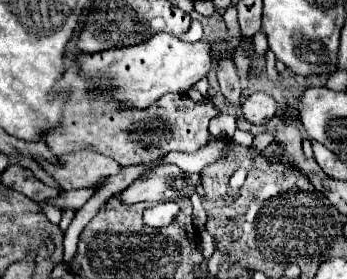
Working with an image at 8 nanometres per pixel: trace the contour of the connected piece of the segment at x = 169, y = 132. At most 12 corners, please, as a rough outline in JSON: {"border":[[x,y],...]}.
{"border":[[71,66],[55,156],[95,150],[121,166],[209,142],[213,102],[165,94],[123,110]]}

